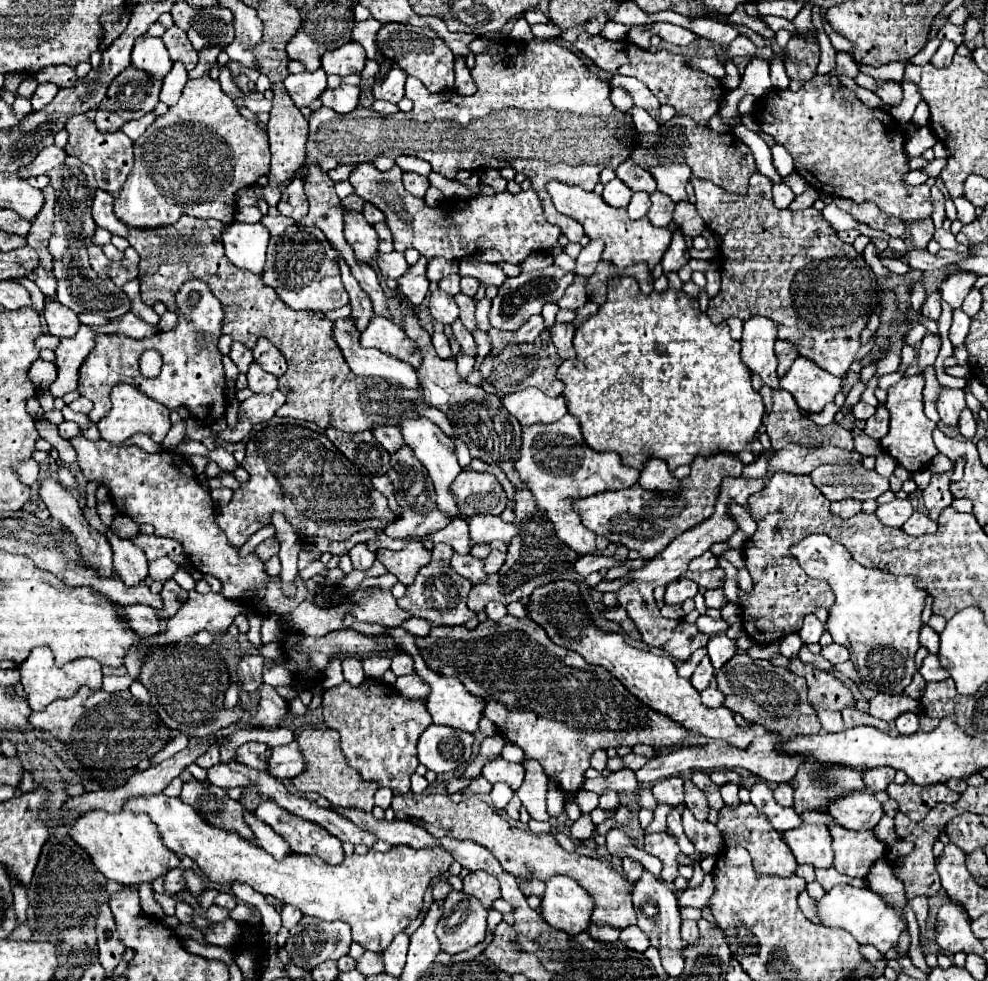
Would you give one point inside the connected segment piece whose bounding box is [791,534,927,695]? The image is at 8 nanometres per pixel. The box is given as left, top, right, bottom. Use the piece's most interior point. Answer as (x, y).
(874, 610)

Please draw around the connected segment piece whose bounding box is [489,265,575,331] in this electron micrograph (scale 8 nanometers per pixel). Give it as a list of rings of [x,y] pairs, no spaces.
[[[551,265],[547,269],[537,269],[537,271],[525,271],[519,277],[509,277],[499,287],[499,293],[493,299],[489,311],[491,327],[501,331],[517,331],[531,315],[539,315],[545,303],[557,303],[563,297],[565,289],[573,283],[573,279],[575,279],[573,271],[563,271],[557,265]]]

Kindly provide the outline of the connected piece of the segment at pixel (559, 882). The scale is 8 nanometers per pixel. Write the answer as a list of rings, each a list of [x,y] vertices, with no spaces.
[[[555,875],[547,879],[547,889],[541,901],[543,919],[569,935],[579,935],[589,929],[595,901],[571,877]]]

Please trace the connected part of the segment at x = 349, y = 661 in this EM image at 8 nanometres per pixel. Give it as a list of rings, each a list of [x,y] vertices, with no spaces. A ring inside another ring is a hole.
[[[345,657],[341,661],[341,665],[343,665],[343,677],[345,677],[347,683],[351,683],[353,687],[357,687],[357,685],[361,685],[361,681],[365,681],[359,657]]]

